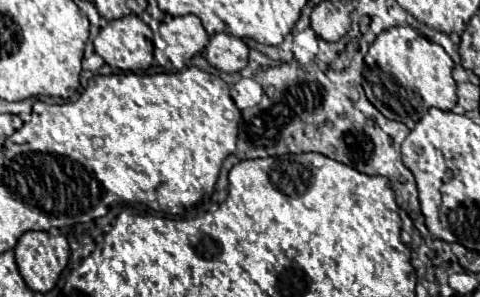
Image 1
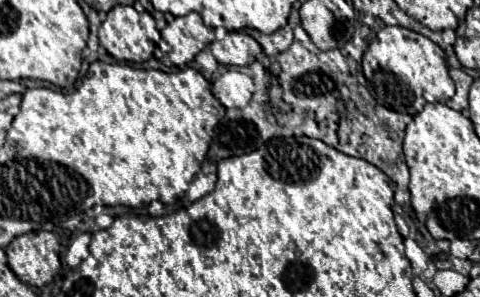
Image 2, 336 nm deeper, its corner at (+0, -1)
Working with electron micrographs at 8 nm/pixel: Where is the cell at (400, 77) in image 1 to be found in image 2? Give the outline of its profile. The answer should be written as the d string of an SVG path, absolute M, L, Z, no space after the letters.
M385 26L371 40L369 54L379 62L379 70L373 78L373 92L381 106L415 116L427 102L447 102L455 94L455 84L447 70L445 52L423 34L403 26Z

